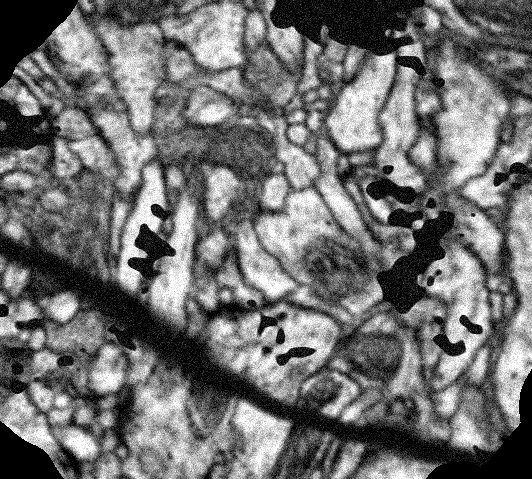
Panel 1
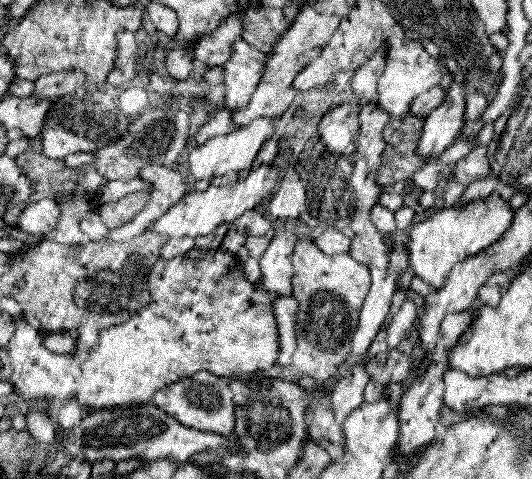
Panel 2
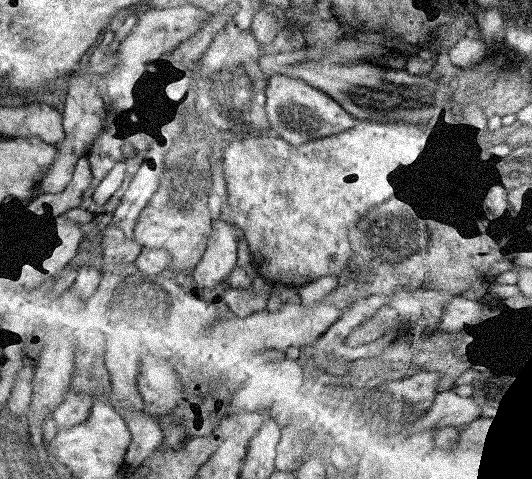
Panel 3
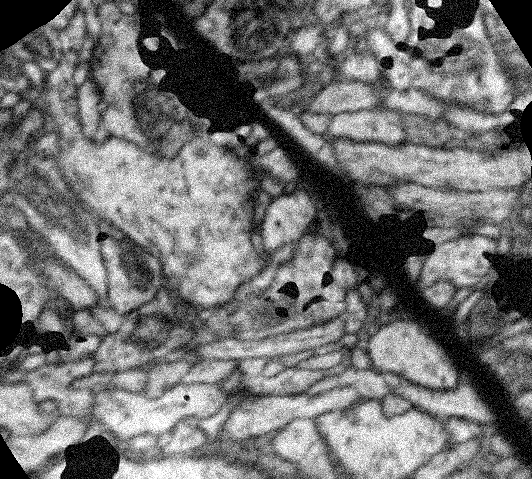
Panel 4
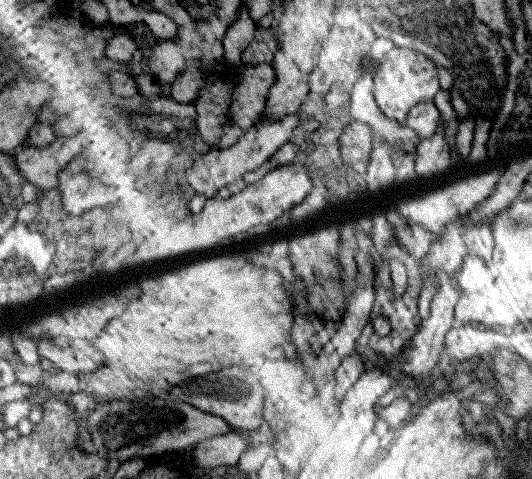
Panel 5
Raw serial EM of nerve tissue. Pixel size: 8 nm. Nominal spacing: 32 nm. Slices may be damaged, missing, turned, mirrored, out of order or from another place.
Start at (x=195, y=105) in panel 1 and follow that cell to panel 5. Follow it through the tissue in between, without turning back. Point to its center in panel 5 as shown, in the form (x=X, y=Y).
(x=356, y=140)

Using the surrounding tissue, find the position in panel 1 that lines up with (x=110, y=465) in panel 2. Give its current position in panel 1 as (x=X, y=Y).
(x=318, y=473)

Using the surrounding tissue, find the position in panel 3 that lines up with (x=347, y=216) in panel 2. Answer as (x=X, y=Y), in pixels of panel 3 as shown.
(x=124, y=286)

